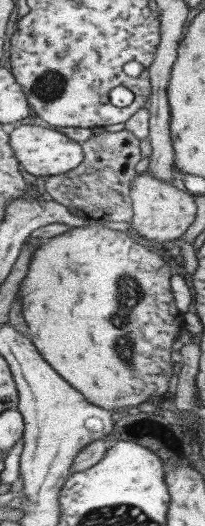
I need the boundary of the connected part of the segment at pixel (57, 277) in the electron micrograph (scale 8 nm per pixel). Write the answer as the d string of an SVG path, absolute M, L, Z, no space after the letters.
M107 219L90 220L87 226L73 227L69 233L43 240L21 295L27 297L23 301L27 323L43 357L47 357L47 361L59 369L59 375L79 389L87 401L119 415L127 407L141 405L149 397L167 391L173 373L169 351L181 331L183 317L175 309L169 289L172 271L155 255L157 251L136 243L125 231L109 229Z

